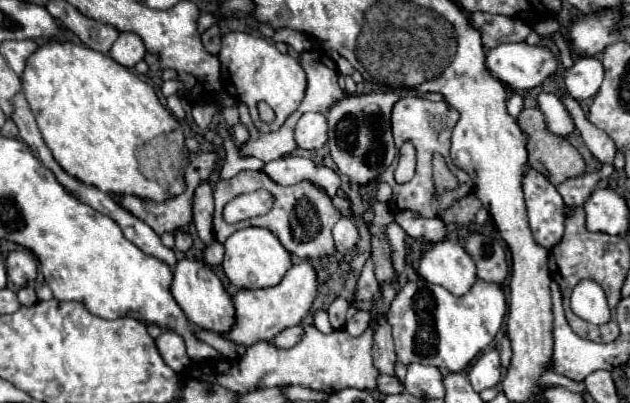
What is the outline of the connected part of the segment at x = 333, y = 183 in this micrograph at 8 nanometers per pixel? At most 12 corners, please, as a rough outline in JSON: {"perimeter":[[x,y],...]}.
{"perimeter":[[281,157],[263,171],[279,185],[313,181],[335,197],[341,181],[305,157]]}

